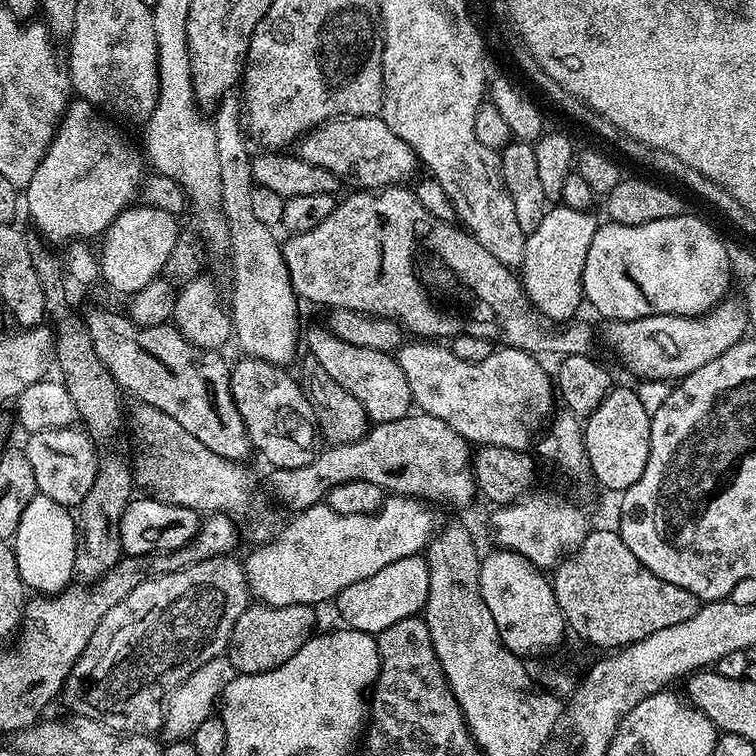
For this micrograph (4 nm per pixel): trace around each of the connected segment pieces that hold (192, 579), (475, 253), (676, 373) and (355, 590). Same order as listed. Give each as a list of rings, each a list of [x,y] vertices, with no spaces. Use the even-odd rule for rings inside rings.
[[[232,554],[215,556],[177,572],[153,575],[134,586],[118,606],[110,606],[64,684],[62,700],[72,707],[69,709],[75,715],[94,718],[94,722],[102,722],[102,726],[110,726],[115,732],[155,737],[156,731],[165,727],[165,701],[172,691],[206,662],[227,653],[235,623],[249,608],[248,579],[243,563],[236,558]]]
[[[393,186],[379,190],[356,190],[353,193],[353,196],[348,196],[345,200],[341,199],[337,203],[336,209],[330,214],[330,218],[318,222],[318,226],[314,226],[314,230],[297,232],[289,235],[288,241],[286,239],[283,241],[286,270],[290,274],[296,295],[301,301],[307,302],[309,300],[312,304],[325,304],[325,309],[328,310],[345,308],[355,312],[367,312],[370,316],[381,316],[387,320],[395,320],[405,333],[429,342],[440,342],[453,336],[474,334],[478,338],[499,342],[506,348],[517,348],[533,354],[545,352],[548,356],[556,356],[555,358],[563,358],[568,355],[589,355],[593,351],[591,349],[592,343],[598,340],[598,336],[597,333],[596,336],[592,333],[592,328],[586,321],[580,320],[581,318],[573,318],[561,326],[557,321],[546,318],[532,305],[530,298],[524,292],[521,277],[513,269],[506,267],[502,262],[498,262],[498,258],[494,258],[494,254],[490,254],[490,250],[486,250],[486,246],[478,243],[463,227],[432,217],[426,207],[422,206],[411,187]]]
[[[725,298],[703,316],[647,316],[637,320],[609,320],[602,340],[636,376],[644,380],[679,382],[698,366],[714,362],[749,331],[748,309],[739,299]]]
[[[423,555],[398,558],[398,562],[390,562],[386,570],[378,570],[370,578],[362,578],[362,582],[354,582],[354,586],[346,586],[336,595],[334,607],[347,627],[359,632],[378,634],[386,630],[386,626],[394,626],[394,622],[402,622],[402,618],[420,616],[424,611],[424,603],[430,590],[430,570],[427,559]]]

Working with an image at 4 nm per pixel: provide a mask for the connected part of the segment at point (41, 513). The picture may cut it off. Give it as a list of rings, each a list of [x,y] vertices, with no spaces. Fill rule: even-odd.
[[[36,495],[22,510],[22,522],[14,537],[18,574],[25,589],[36,594],[60,594],[73,583],[78,555],[78,520],[54,498]]]

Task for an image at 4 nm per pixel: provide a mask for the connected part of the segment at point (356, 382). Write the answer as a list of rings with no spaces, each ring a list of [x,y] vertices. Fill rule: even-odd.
[[[324,326],[312,328],[309,332],[307,329],[306,344],[307,340],[308,348],[312,351],[309,352],[311,359],[316,360],[318,366],[322,366],[322,370],[326,370],[326,374],[330,374],[330,378],[334,378],[334,382],[338,382],[338,386],[342,386],[342,390],[350,390],[350,394],[354,394],[354,398],[358,398],[358,402],[362,402],[362,410],[366,410],[372,424],[394,422],[413,411],[410,382],[406,382],[406,374],[402,374],[402,366],[398,366],[395,355],[370,350],[366,346],[350,346],[350,342],[342,342],[342,338],[338,338]]]

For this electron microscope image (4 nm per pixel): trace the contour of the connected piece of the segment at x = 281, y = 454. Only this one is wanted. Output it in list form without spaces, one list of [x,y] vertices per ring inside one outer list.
[[[253,356],[240,358],[237,364],[231,365],[232,393],[234,402],[238,406],[238,414],[242,414],[242,422],[248,431],[248,437],[253,449],[261,452],[272,468],[293,468],[294,466],[306,466],[314,462],[317,452],[322,447],[320,428],[316,424],[316,415],[306,398],[306,394],[300,389],[299,379],[288,373],[287,367],[279,364],[271,364],[265,360],[259,360]]]

